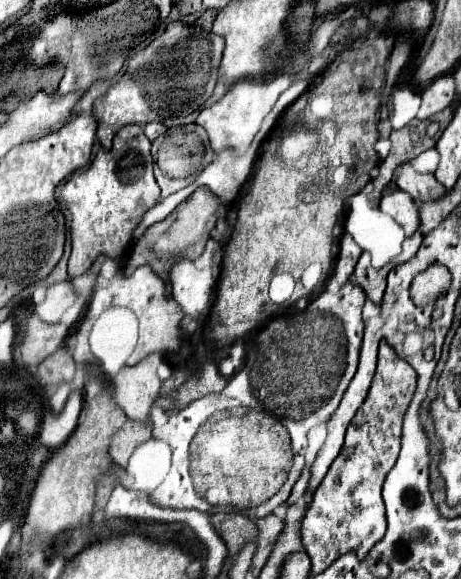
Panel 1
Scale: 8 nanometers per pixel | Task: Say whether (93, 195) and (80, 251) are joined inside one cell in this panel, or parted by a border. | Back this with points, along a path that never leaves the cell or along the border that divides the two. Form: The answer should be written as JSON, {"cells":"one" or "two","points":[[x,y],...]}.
{"cells":"one","points":[[80,226]]}

